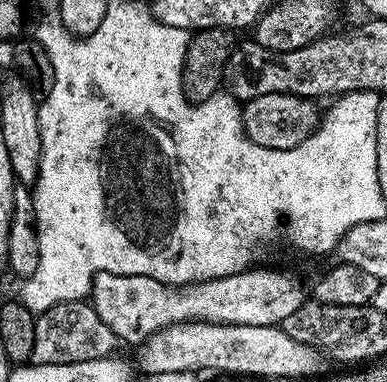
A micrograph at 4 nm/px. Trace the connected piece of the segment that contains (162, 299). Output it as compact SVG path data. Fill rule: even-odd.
M256 267L225 278L186 283L183 290L173 288L157 278L97 272L93 276L89 294L89 302L118 340L134 345L145 343L165 327L190 321L278 326L288 315L295 313L306 299L307 289L304 289L297 276L287 271Z

